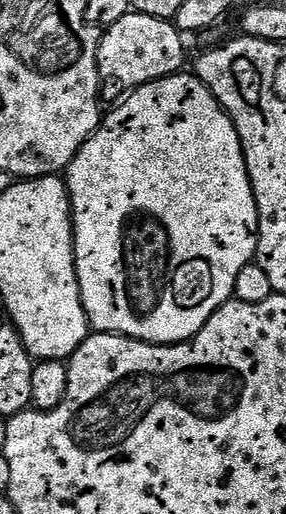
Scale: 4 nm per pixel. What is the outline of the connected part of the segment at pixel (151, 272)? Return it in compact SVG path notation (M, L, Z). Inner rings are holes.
M186 74L169 75L145 83L142 87L135 87L117 104L119 107L107 119L105 116L99 122L90 140L80 149L80 153L76 153L64 172L70 194L70 213L74 220L74 264L86 319L95 332L126 335L130 339L159 345L191 339L224 304L231 302L236 276L240 274L240 269L244 269L244 265L255 262L258 254L256 197L252 193L236 125L231 121L230 114L218 104L214 94L199 81L197 74Z

